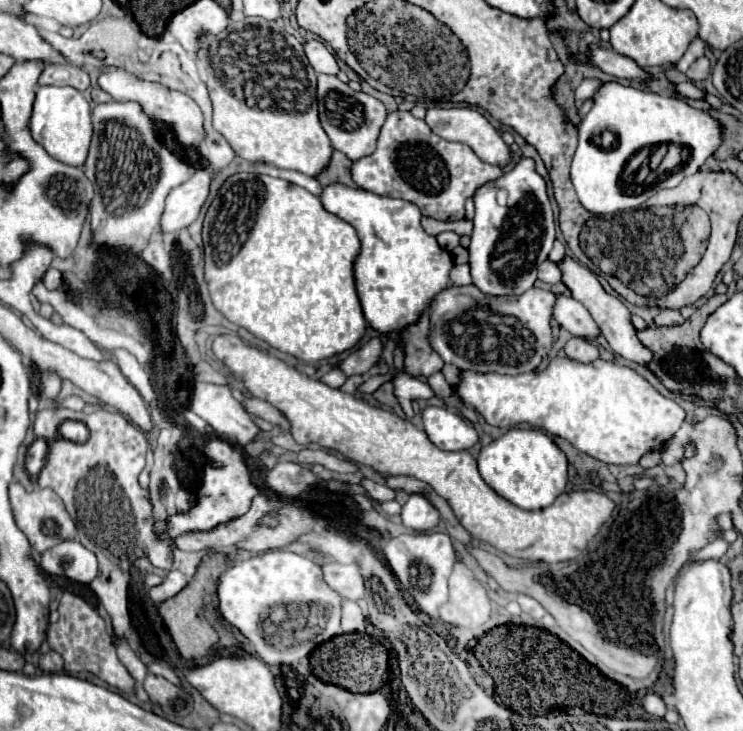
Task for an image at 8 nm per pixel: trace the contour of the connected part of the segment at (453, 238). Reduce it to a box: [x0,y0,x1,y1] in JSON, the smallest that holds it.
[437,231,459,251]

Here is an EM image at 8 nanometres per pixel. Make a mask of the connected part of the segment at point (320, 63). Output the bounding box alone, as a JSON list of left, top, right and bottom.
[305,41,339,75]

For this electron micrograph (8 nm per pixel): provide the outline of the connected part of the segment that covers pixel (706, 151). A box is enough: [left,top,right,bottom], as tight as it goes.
[571,81,723,215]

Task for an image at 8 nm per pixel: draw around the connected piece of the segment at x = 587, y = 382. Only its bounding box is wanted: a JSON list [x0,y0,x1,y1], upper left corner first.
[455,357,685,465]

